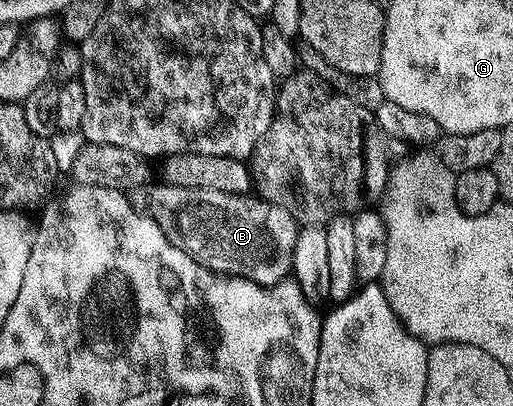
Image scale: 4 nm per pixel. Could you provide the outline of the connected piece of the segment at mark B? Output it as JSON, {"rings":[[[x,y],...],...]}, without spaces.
{"rings":[[[162,184],[144,185],[138,194],[138,205],[165,232],[167,239],[206,270],[220,276],[247,278],[262,286],[282,282],[291,274],[293,248],[300,227],[285,208],[277,208],[277,204],[258,196]]]}

